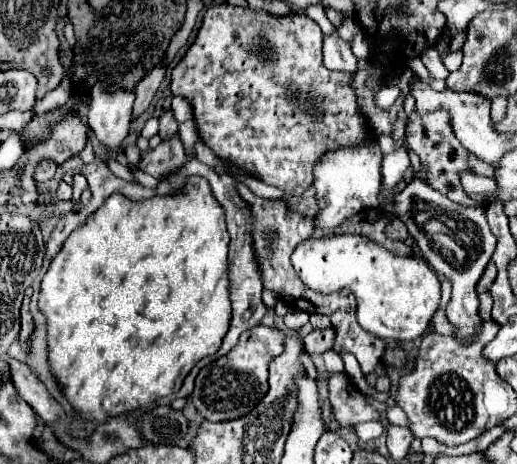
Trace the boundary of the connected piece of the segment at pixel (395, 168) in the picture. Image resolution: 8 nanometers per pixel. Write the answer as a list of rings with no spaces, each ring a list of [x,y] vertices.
[[[402,147],[402,149],[398,149],[398,151],[390,153],[390,155],[384,155],[384,159],[382,159],[382,181],[384,181],[384,187],[386,189],[396,187],[408,167],[410,167],[410,159],[408,159],[406,147]]]

